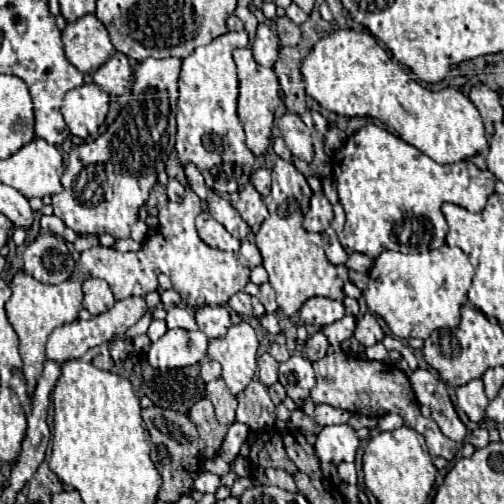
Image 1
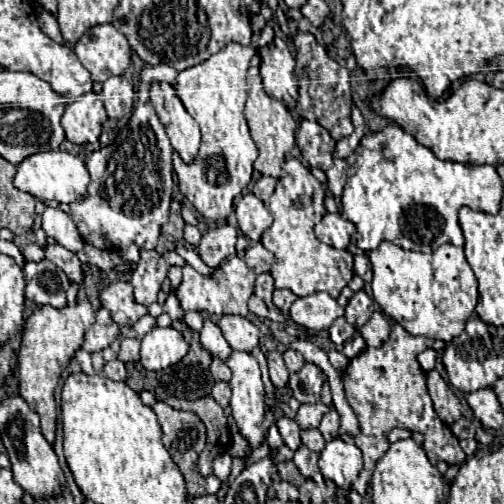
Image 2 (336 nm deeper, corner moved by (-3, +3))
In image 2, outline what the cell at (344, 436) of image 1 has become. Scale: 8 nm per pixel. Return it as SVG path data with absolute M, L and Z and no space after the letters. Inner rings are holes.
M340 437L332 439L322 449L318 467L326 479L336 483L336 487L350 491L352 483L362 471L362 451L356 445L342 441Z

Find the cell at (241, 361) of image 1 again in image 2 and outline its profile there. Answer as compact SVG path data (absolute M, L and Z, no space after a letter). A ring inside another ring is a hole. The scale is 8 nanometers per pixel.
M234 351L230 355L230 359L226 361L226 365L232 371L232 379L230 379L232 417L238 425L238 429L240 429L242 437L248 441L248 447L256 449L266 441L264 429L262 429L262 421L264 421L264 413L266 413L266 401L264 401L266 395L264 395L264 385L262 385L262 379L260 379L260 365L250 353L242 353L242 351Z

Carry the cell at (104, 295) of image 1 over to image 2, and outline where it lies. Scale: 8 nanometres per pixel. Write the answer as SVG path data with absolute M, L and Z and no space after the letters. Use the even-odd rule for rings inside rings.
M112 281L100 287L100 301L112 313L112 319L118 325L132 325L142 315L148 313L146 305L134 301L132 285L128 281Z

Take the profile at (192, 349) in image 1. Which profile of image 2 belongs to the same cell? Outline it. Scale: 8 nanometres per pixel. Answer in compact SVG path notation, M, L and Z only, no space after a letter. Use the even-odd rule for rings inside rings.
M156 327L142 339L140 363L148 371L158 371L176 365L186 353L188 353L188 343L184 341L180 331L172 327L168 329Z

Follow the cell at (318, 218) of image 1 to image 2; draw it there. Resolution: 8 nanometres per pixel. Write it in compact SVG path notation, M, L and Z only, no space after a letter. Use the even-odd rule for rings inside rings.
M328 213L322 217L322 221L316 225L316 237L324 241L326 245L332 245L336 249L346 249L350 245L350 237L354 235L356 227L342 219L338 213Z

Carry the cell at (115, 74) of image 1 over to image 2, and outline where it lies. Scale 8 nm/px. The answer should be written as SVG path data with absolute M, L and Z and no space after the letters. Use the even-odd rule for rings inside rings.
M110 77L104 81L102 103L110 119L122 119L124 115L130 115L134 97L134 87L126 77Z

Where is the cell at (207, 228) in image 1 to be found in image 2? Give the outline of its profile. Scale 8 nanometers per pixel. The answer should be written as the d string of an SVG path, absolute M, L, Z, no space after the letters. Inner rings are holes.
M230 225L210 229L202 235L202 241L198 245L198 255L202 261L210 267L218 267L226 257L234 255L236 245L236 229Z

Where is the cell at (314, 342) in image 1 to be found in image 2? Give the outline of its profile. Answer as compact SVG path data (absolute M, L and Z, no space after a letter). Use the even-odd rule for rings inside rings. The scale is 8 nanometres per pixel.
M338 317L328 331L330 331L330 339L336 343L336 347L342 347L342 343L346 343L356 333L356 327L352 327L346 321L346 317Z

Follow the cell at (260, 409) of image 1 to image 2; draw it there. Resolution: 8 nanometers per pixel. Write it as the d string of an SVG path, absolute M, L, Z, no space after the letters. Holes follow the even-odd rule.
M278 417L276 425L278 425L278 429L280 429L282 441L284 441L292 451L296 451L296 449L302 445L298 425L296 425L292 419L288 419L288 417Z

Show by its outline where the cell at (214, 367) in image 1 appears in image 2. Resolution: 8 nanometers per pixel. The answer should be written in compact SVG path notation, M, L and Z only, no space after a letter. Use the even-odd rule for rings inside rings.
M214 357L210 371L212 371L212 377L216 381L230 381L230 377L232 377L232 371L228 369L228 365L222 359L218 359L218 357Z

